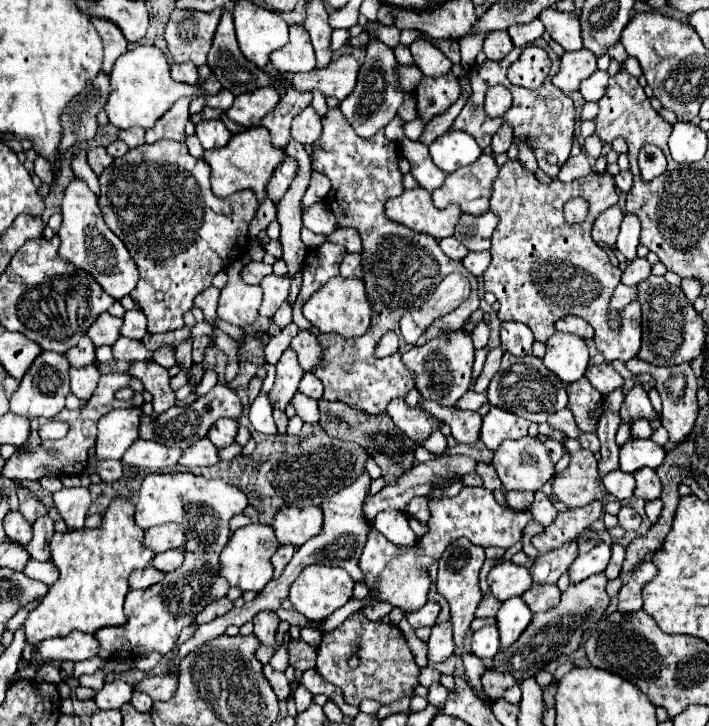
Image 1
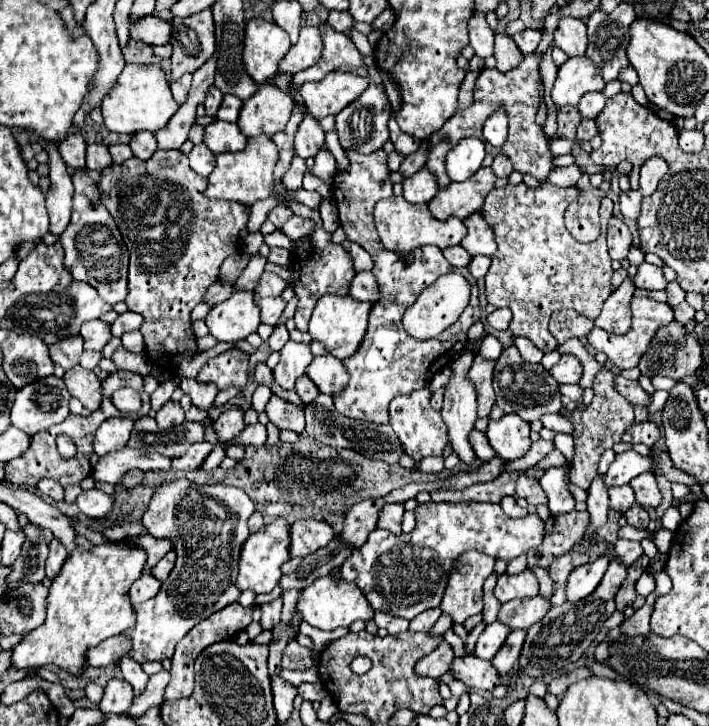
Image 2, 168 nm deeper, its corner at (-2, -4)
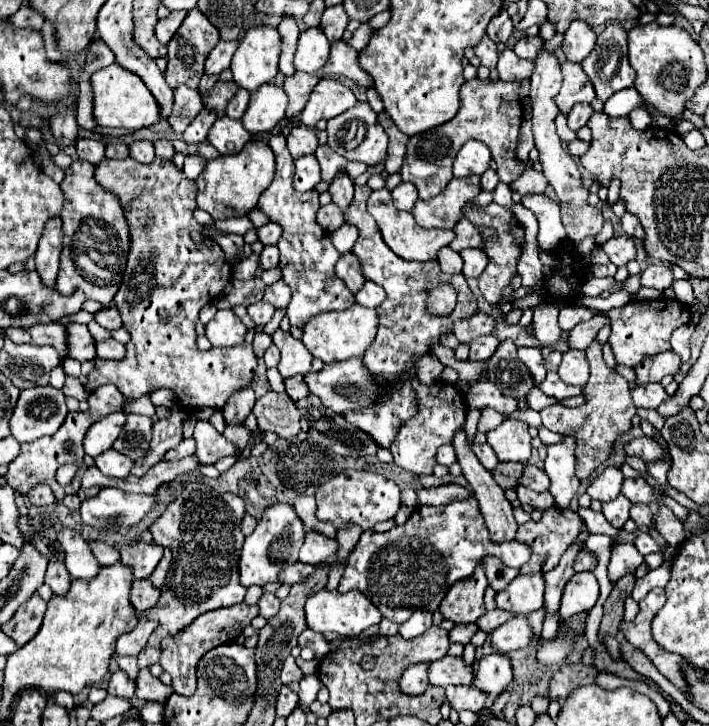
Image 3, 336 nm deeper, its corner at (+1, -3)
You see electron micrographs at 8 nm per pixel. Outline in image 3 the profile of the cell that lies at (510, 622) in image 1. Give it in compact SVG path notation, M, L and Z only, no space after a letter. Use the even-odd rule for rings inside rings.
M491 653L479 659L475 665L477 667L475 667L473 685L485 691L491 701L497 699L497 695L501 695L513 679L511 659L501 653Z

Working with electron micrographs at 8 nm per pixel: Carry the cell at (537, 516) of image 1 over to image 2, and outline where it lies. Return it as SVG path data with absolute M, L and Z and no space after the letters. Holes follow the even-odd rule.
M566 462L564 466L548 468L540 478L540 486L548 496L548 508L552 514L564 514L574 510L576 500L568 490L568 484L570 484L568 470L570 470L570 462Z

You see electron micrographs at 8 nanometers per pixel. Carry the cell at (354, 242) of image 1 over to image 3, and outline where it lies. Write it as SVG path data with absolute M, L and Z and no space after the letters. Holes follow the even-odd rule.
M353 251L341 255L335 271L353 293L357 293L365 283L365 275L361 275L361 263L357 263L357 257L353 255Z

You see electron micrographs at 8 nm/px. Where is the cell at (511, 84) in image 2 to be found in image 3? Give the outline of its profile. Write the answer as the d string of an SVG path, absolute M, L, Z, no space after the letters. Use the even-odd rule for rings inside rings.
M471 79L461 85L461 109L457 115L447 121L445 125L439 125L435 129L429 129L425 133L413 135L407 143L407 155L401 167L403 181L409 181L417 187L421 199L431 199L439 195L445 185L453 179L451 163L455 153L461 149L461 145L467 143L467 139L483 141L497 163L497 173L503 183L513 183L523 171L533 167L533 161L521 161L515 153L517 149L517 137L519 127L523 119L523 105L519 95L521 83L503 83L501 79Z

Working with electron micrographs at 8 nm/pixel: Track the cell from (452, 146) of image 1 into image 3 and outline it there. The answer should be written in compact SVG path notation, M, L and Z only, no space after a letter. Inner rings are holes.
M471 139L461 147L453 161L453 175L455 177L469 177L469 175L483 175L483 171L489 167L491 151L485 143Z

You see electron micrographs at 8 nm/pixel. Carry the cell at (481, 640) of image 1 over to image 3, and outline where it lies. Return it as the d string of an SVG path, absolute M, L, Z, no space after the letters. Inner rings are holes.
M523 617L511 619L491 631L491 649L497 653L509 653L513 649L525 649L531 641L531 629Z

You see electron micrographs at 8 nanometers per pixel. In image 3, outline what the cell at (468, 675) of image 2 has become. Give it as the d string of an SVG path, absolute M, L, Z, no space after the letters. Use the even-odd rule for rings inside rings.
M445 655L445 659L433 661L429 669L429 683L447 687L447 685L471 685L473 665L465 663L463 657Z

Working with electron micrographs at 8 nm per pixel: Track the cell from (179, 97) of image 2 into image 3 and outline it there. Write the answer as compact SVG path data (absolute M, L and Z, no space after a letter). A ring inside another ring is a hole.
M185 85L173 89L173 111L169 115L169 123L177 135L183 133L183 129L195 119L201 107L203 107L201 95L195 89Z

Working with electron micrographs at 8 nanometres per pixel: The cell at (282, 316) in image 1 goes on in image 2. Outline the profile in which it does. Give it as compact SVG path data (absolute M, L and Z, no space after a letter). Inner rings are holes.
M278 326L278 328L274 328L272 336L268 338L268 346L270 346L272 352L280 352L282 346L284 346L288 340L290 340L290 334L288 334L286 326Z

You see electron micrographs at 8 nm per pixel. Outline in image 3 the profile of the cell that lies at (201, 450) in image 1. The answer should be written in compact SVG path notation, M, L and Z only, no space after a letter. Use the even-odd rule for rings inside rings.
M189 437L189 439L183 439L177 447L173 447L173 449L169 449L167 453L165 453L165 459L167 461L173 461L173 459L183 459L183 457L187 457L187 455L193 455L195 453L195 439L193 437Z

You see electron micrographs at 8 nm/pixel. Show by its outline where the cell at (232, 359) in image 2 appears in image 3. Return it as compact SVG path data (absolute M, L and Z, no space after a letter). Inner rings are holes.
M133 157L113 161L103 159L95 169L97 183L105 189L117 195L119 203L125 199L123 211L129 227L129 257L127 257L127 269L123 275L123 283L115 295L115 307L121 313L123 327L131 333L131 341L125 345L127 355L123 361L103 361L97 359L95 369L89 373L87 389L95 391L97 387L105 383L113 383L119 387L119 391L125 397L141 397L145 393L151 393L155 389L171 389L177 393L179 405L187 411L199 409L199 407L223 407L233 395L233 391L241 391L241 387L249 387L253 375L255 375L255 353L253 347L247 343L233 347L216 348L212 347L207 351L197 349L197 335L195 335L195 323L199 321L199 309L215 301L225 285L231 281L231 267L225 261L225 255L221 247L203 233L203 225L195 221L193 211L195 195L197 195L197 183L193 179L187 179L183 169L179 169L173 161L155 157L153 163L143 165L135 161ZM197 231L205 235L203 243L195 243L191 239L191 233Z

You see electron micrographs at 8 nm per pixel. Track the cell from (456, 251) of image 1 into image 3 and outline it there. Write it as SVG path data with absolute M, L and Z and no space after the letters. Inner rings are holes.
M443 247L443 249L439 251L439 255L437 255L437 261L439 261L439 265L441 265L441 269L443 269L445 273L449 273L449 275L461 273L463 259L461 259L461 255L459 255L457 251L453 251L451 247Z

